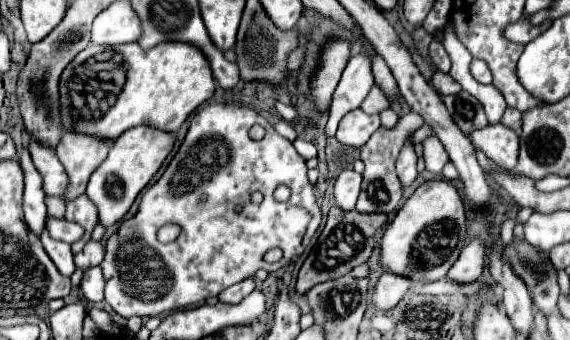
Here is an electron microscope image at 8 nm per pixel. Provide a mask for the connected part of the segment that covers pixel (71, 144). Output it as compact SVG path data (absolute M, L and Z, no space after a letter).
M64 132L56 146L58 160L68 174L68 186L64 192L66 202L84 194L90 174L104 162L112 142L104 142L94 136Z

